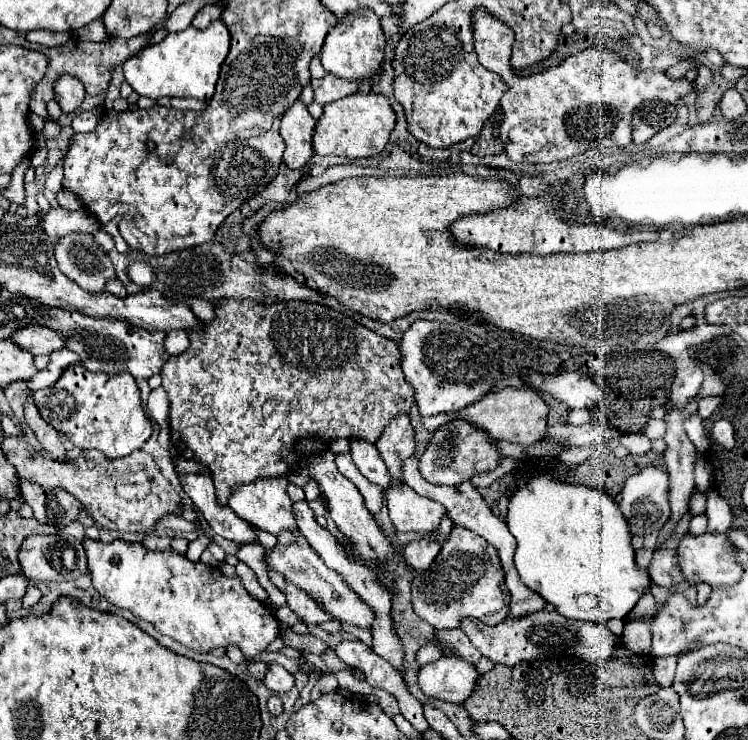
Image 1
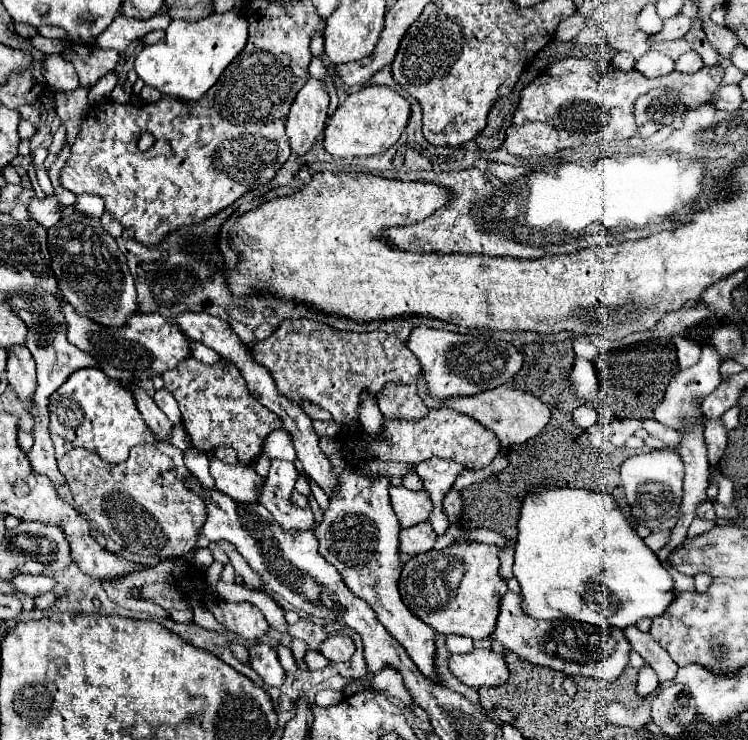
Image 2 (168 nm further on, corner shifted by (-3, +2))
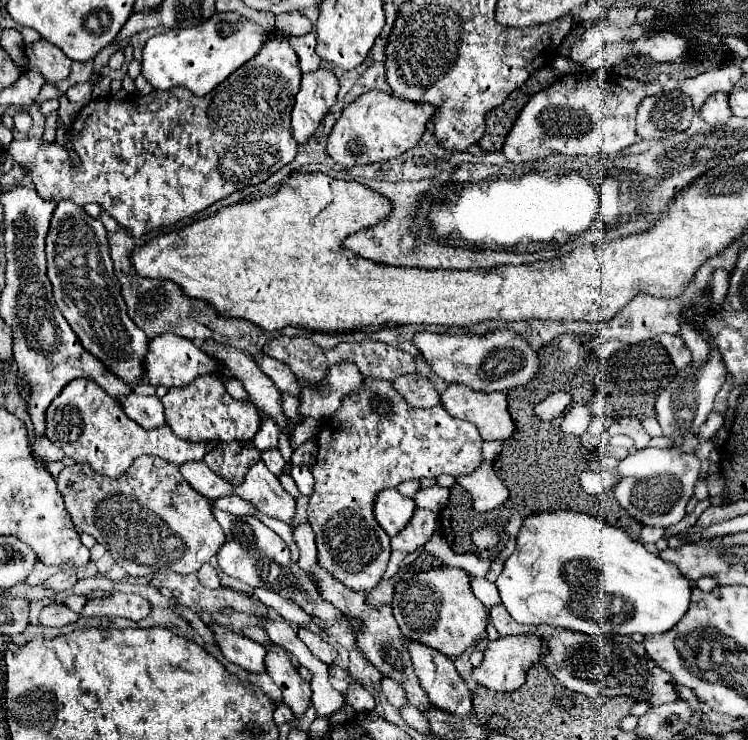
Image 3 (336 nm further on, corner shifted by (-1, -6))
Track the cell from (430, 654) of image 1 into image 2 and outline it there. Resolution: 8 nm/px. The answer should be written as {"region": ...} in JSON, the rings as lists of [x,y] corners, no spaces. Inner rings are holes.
{"region":[[[455,635],[455,637],[447,637],[447,647],[451,653],[469,653],[473,651],[473,641],[469,637]]]}

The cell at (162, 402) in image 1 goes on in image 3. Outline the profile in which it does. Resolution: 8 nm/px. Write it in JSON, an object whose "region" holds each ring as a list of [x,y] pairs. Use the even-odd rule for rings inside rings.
{"region":[[[135,391],[123,401],[125,413],[145,429],[157,429],[165,425],[165,409],[157,397],[143,397]]]}

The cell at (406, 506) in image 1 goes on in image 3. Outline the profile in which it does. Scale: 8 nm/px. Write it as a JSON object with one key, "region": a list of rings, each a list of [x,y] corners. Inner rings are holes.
{"region":[[[387,489],[377,495],[373,509],[375,509],[375,519],[379,521],[379,525],[391,537],[395,537],[411,521],[417,505],[413,499],[403,497],[397,489]]]}

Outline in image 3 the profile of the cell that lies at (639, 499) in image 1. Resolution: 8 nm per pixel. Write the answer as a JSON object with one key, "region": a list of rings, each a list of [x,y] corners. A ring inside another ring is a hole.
{"region":[[[645,447],[627,455],[619,463],[619,475],[621,479],[615,489],[621,507],[627,509],[627,513],[641,525],[667,529],[685,517],[685,505],[693,495],[693,487],[699,479],[699,461],[695,455],[681,457],[681,453],[673,447]]]}

